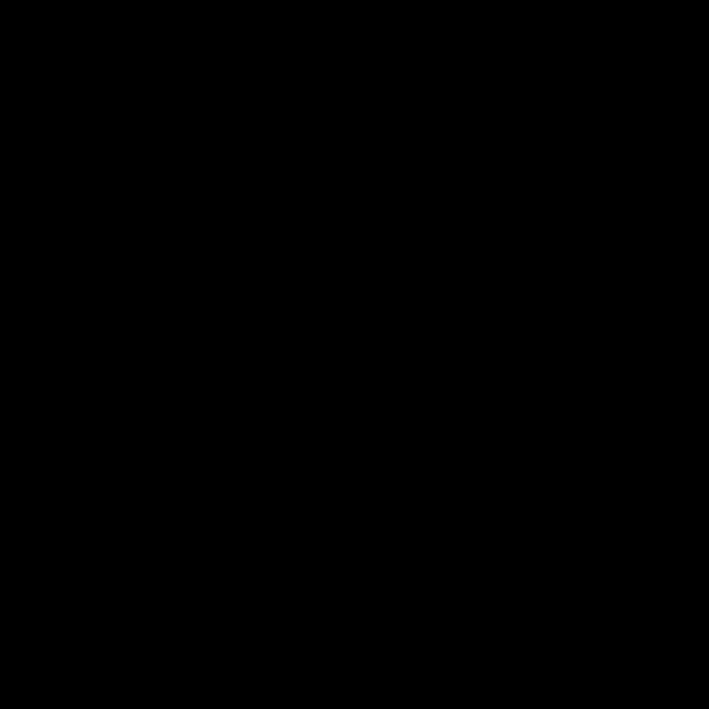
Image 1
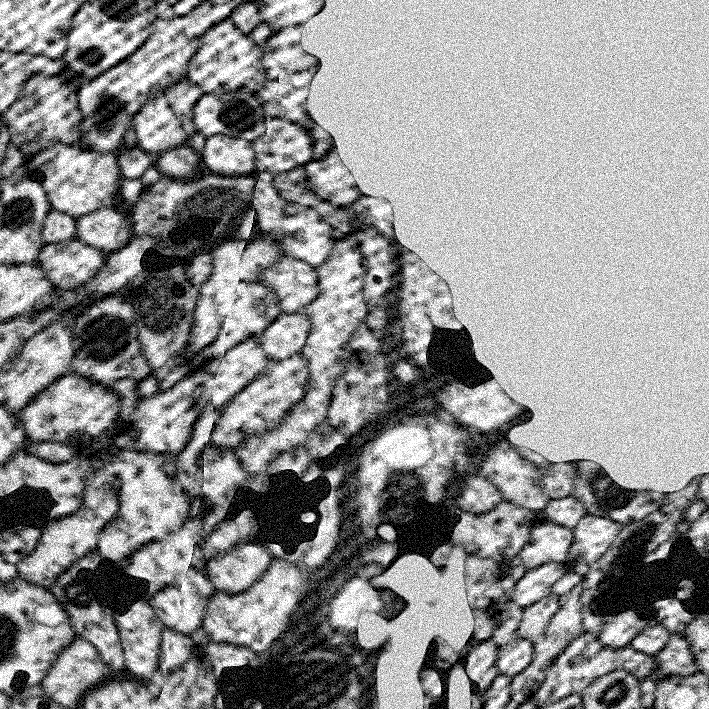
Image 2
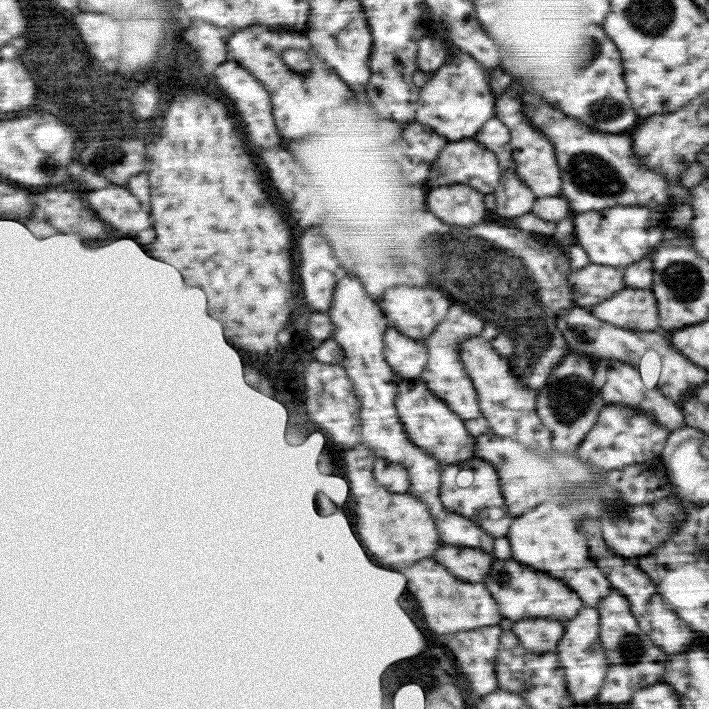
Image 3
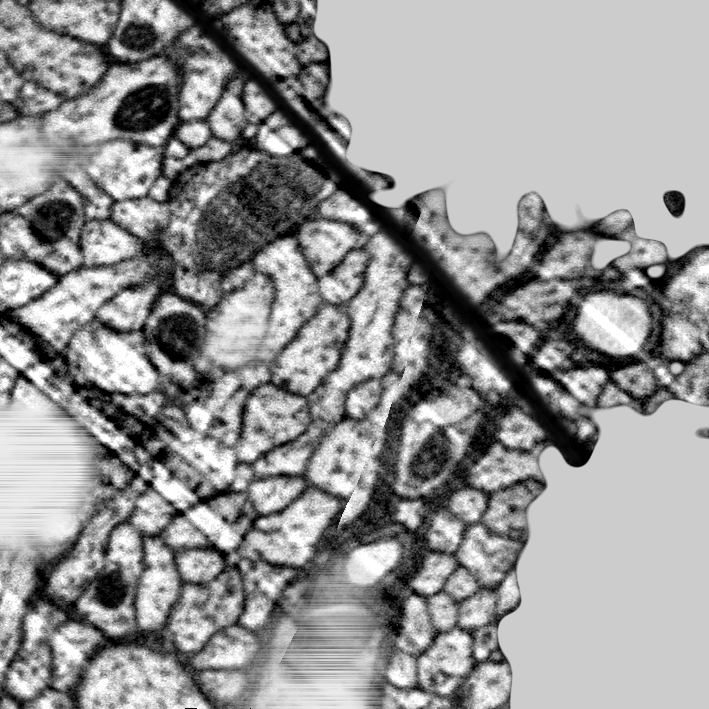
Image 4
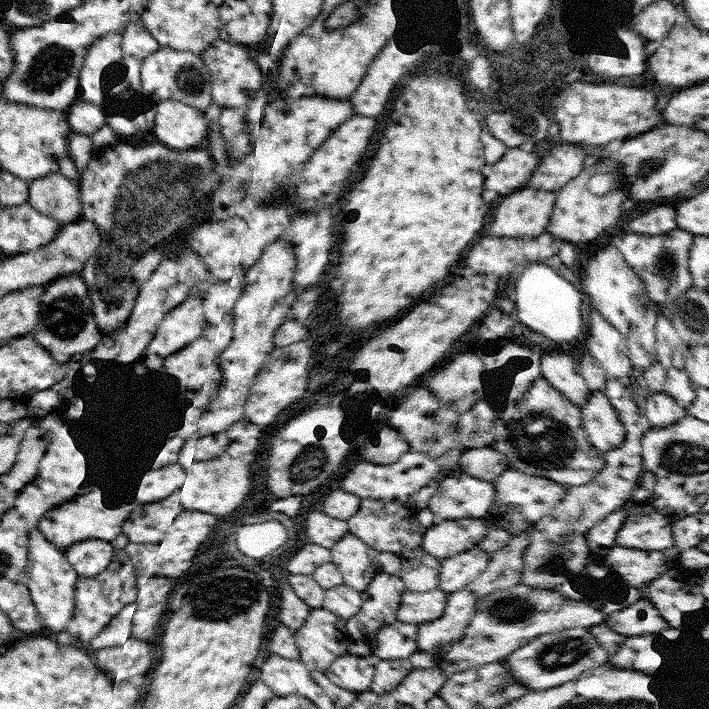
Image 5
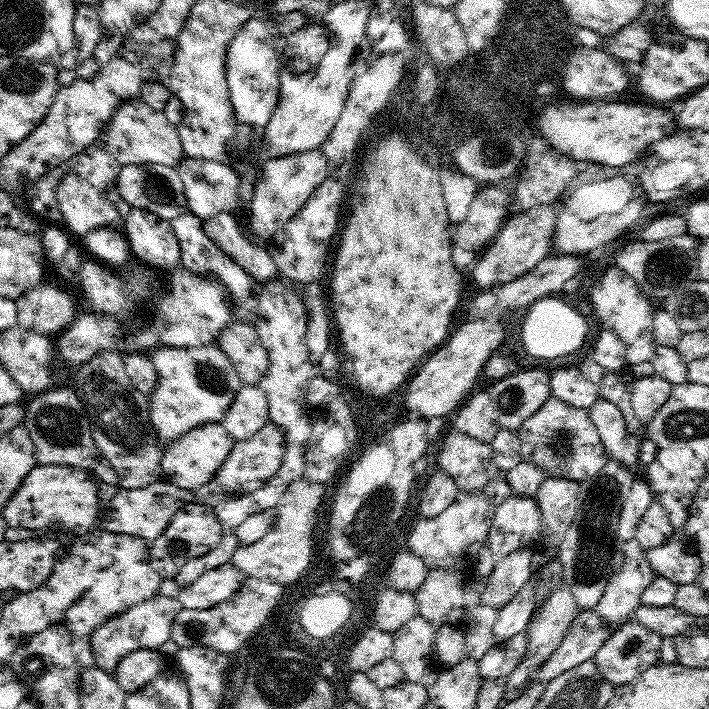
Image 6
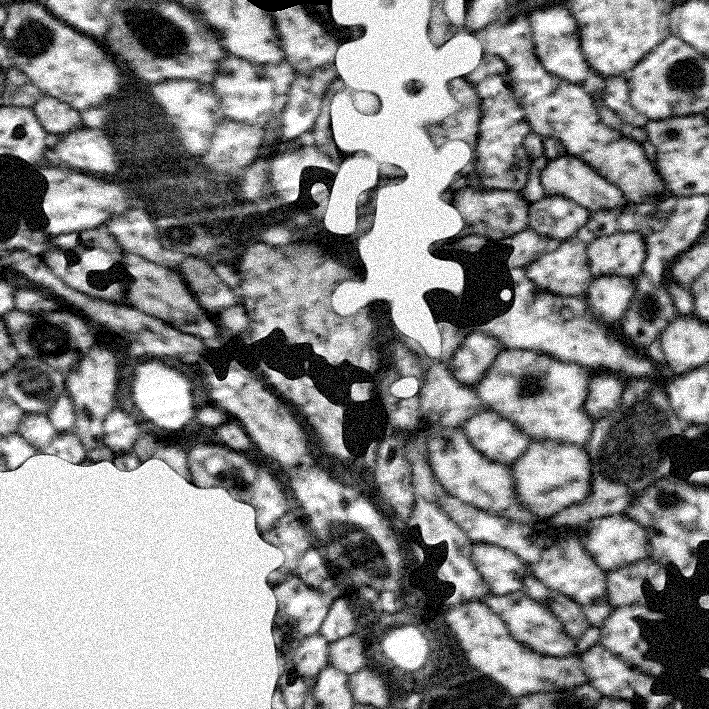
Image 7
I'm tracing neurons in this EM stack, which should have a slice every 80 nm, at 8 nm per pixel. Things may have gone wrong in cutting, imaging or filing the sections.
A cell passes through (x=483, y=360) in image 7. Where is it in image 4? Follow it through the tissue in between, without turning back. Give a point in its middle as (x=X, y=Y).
(x=324, y=243)

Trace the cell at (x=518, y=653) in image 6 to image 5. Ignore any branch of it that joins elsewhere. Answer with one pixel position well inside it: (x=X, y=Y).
(x=418, y=607)

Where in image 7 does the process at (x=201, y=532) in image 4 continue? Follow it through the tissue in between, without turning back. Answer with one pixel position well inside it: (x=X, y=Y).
(x=608, y=674)

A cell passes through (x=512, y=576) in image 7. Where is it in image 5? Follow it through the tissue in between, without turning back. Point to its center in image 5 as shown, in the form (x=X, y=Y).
(x=207, y=448)

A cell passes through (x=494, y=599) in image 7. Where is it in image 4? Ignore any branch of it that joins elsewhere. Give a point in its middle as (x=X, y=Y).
(x=269, y=496)

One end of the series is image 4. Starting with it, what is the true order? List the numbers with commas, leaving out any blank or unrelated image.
4, 3, 5, 2, 6, 7

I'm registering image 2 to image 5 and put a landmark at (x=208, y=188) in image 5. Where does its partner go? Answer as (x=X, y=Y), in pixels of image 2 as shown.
(x=261, y=236)

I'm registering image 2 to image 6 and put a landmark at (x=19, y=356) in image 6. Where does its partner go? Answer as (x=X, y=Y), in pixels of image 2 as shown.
(x=76, y=268)

